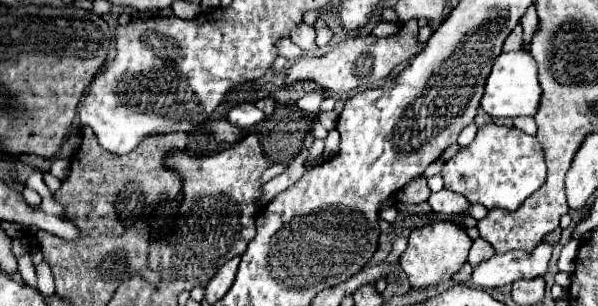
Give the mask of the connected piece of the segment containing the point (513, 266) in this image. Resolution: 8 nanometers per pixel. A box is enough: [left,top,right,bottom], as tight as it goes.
[471,242,553,290]

